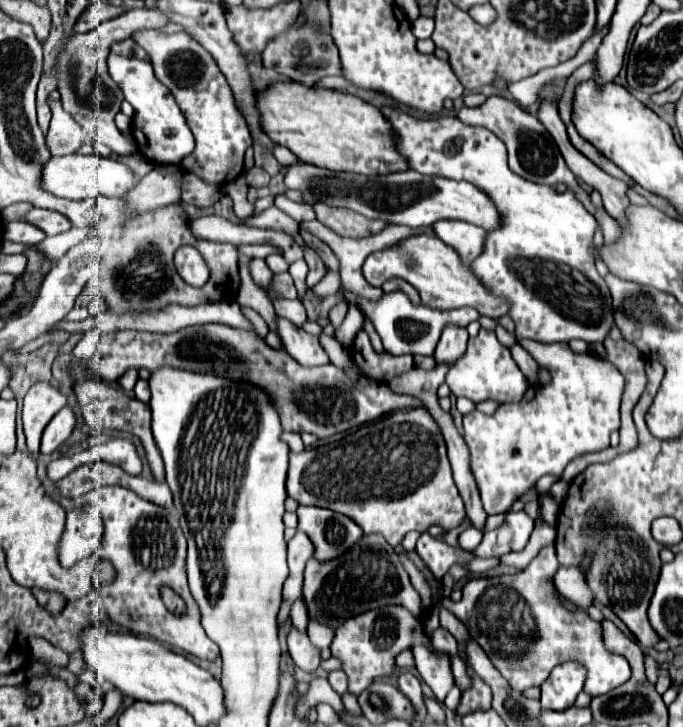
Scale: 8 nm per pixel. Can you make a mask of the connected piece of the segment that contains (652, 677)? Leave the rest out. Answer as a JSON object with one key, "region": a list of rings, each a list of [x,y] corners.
{"region":[[[645,655],[644,657],[644,665],[645,665],[645,673],[648,681],[655,685],[658,675],[657,675],[657,662],[649,655]]]}

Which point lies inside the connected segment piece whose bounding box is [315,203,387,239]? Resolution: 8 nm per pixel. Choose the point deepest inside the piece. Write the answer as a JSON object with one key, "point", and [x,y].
{"point":[342,221]}

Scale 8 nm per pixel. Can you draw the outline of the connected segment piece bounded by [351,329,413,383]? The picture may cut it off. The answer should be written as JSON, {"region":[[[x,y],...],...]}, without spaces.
{"region":[[[363,329],[355,335],[355,341],[351,346],[351,355],[355,365],[369,379],[375,379],[381,383],[389,383],[393,377],[407,373],[413,367],[411,355],[391,355],[387,351],[377,353],[371,347],[371,341]]]}

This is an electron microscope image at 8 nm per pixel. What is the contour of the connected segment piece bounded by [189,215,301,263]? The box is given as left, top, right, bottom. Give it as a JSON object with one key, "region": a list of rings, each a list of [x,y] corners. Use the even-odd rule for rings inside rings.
{"region":[[[205,215],[197,217],[189,223],[189,229],[195,237],[207,239],[207,241],[217,241],[217,243],[233,243],[233,245],[243,245],[243,243],[269,243],[277,245],[285,251],[285,257],[289,263],[293,263],[297,257],[301,257],[301,247],[297,243],[279,231],[273,229],[257,229],[249,227],[245,223],[233,223],[217,215]]]}

